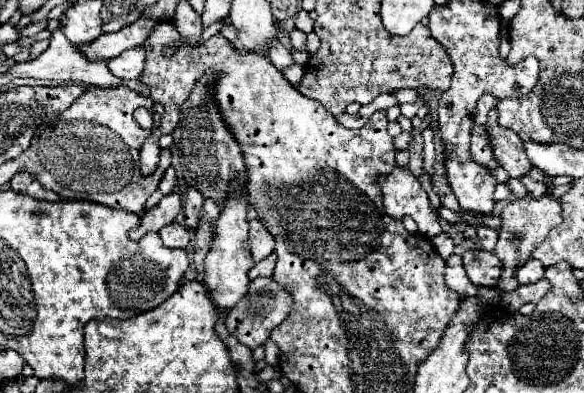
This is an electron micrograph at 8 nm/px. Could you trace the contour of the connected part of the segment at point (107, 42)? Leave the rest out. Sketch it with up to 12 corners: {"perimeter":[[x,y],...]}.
{"perimeter":[[155,20],[101,34],[77,48],[91,62],[109,60],[141,46]]}

